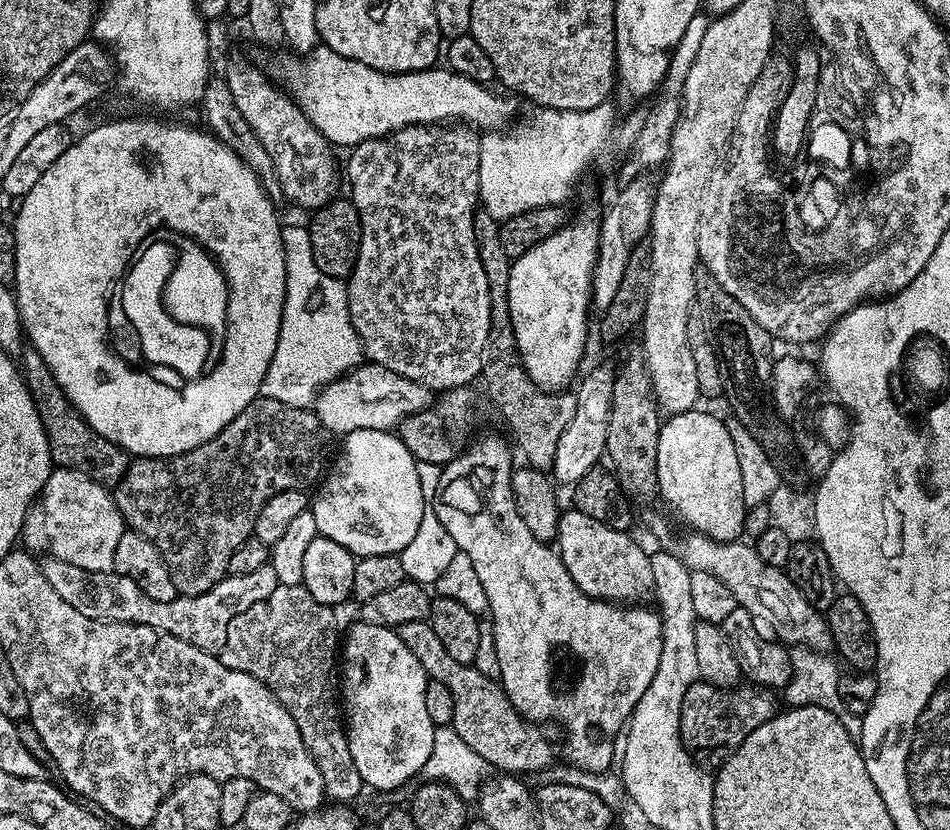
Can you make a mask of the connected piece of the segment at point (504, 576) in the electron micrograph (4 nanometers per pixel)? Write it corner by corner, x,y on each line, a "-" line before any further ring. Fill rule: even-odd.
488,436
485,440
480,440
475,444
476,441
465,448
458,458
454,458
450,463
441,467
434,507
438,514
438,522
442,522
442,526
446,526
446,531
449,532
450,538
454,538
457,549
467,554
470,562
474,562
474,571
478,573
478,578
482,582
482,590
486,590
486,598
488,599
487,615
490,617
492,633
494,634
494,650
498,654
498,670
500,671
498,679
500,685
504,687
506,698
510,698
514,710
518,710
518,714
522,714
525,720
529,722
560,720
565,732
565,758
563,759
569,765
588,772
607,772
613,767
618,756
618,737
621,735
622,729
627,725
632,711
638,706
642,694
646,694
646,686
650,686
650,682
654,682
654,673
658,670
658,658
662,658
662,622
660,621
659,611
653,610
651,607
649,607
650,609
644,608
648,606
629,606
624,602
599,600
593,596
587,596
582,590
578,590
574,578
570,578
570,570
566,570
566,566
562,562
559,551
551,543
534,538
534,534
530,534
526,522
522,522
522,514
518,514
518,506
512,493
514,461
512,461
513,449
510,444
510,449
508,449
507,442
500,436
-
555,648
569,648
570,651
577,652
580,655
581,662
584,663
580,668
580,677
576,680
576,688
570,689
569,692
559,692
556,689
555,682
552,681
552,651

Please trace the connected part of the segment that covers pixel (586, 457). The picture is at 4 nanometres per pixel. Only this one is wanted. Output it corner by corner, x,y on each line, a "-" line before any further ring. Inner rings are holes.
611,367
609,369
596,368
593,372
586,372
579,377
574,388
576,393
574,418
570,418
570,426
566,426
562,438
558,438
558,450
554,450
554,462
550,469
550,476
557,485
574,486
591,468
597,467
605,459
608,451
608,427
612,409
614,372

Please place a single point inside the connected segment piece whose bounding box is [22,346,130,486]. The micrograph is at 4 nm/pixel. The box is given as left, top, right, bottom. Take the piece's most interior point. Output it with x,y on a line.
74,444

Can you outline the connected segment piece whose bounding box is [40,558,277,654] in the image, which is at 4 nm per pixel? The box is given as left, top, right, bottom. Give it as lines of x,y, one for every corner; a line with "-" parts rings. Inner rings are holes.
51,558
40,564
42,574
50,586
78,614
86,614
86,618
95,620
117,620
127,624
145,624
159,632
170,634
174,638
182,638
182,642
190,642
204,652
219,653
226,642
226,630
230,622
242,610
254,606
254,602
262,602
270,598
276,589
276,575
271,563
262,566
262,570
254,570
254,574
241,576
225,576
208,592
197,596
177,595
170,602
158,602
142,590
130,578
119,576
115,570
111,572
91,572
82,570
82,566
70,566
70,562
62,562

